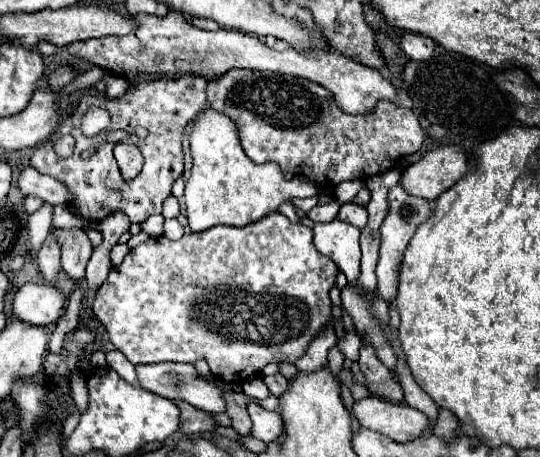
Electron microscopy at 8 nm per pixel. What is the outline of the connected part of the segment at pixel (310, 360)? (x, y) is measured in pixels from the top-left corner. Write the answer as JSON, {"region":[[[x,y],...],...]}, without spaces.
{"region":[[[325,329],[307,349],[305,357],[299,358],[295,362],[298,371],[303,373],[313,373],[323,367],[327,367],[327,351],[335,345],[335,331]]]}

